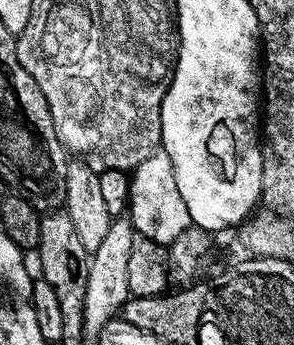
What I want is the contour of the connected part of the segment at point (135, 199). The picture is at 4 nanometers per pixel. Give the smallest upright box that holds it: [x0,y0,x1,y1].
[130,148,192,248]

